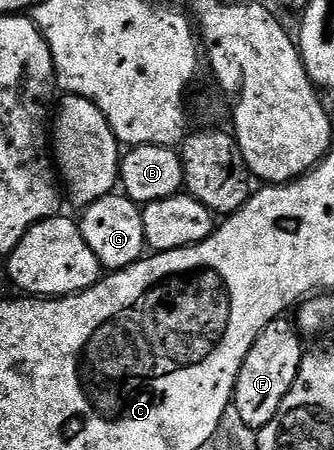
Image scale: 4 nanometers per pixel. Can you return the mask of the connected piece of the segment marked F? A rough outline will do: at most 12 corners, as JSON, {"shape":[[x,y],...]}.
{"shape":[[294,321],[263,326],[237,375],[238,418],[275,418],[303,355]]}

